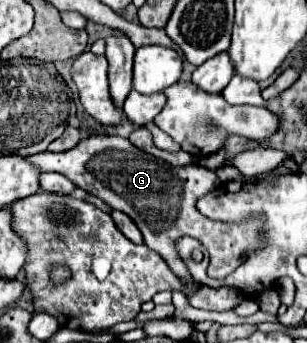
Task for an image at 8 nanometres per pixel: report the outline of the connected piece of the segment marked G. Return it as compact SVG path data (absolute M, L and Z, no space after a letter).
M89 135L65 153L43 151L39 155L29 155L27 161L37 169L57 171L65 175L69 181L73 181L73 185L91 195L97 195L111 209L127 213L143 233L145 245L157 251L167 261L171 271L185 281L193 279L175 251L175 241L183 235L195 237L207 247L207 251L211 253L209 275L215 279L223 279L225 275L233 273L259 245L257 221L243 221L237 225L221 223L207 219L197 211L197 199L207 195L215 187L215 183L219 183L217 175L203 165L191 163L183 167L173 167L167 161L137 149L129 143L129 139L115 135Z

